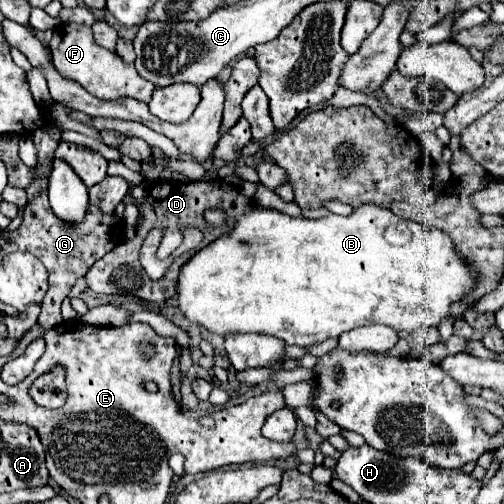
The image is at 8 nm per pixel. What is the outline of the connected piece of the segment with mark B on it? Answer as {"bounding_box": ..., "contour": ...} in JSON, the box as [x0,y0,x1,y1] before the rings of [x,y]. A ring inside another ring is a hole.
{"bounding_box":[178,204,478,346],"contour":[[[366,204],[366,206],[356,208],[350,216],[328,214],[328,216],[310,220],[310,218],[294,218],[294,216],[288,216],[278,210],[256,206],[248,214],[242,214],[240,218],[236,218],[236,226],[228,234],[220,236],[218,240],[214,240],[206,248],[202,248],[198,254],[194,254],[186,262],[186,266],[182,266],[180,276],[178,276],[178,296],[180,296],[180,310],[184,312],[184,316],[190,322],[204,326],[218,336],[224,332],[258,332],[258,334],[274,336],[288,346],[290,344],[310,346],[310,344],[324,342],[330,336],[340,336],[342,332],[348,332],[350,328],[368,326],[368,324],[384,324],[384,326],[394,328],[396,332],[418,332],[422,328],[440,326],[444,320],[452,318],[450,306],[456,302],[462,302],[464,296],[476,286],[476,280],[478,280],[476,270],[472,268],[472,264],[466,264],[458,256],[458,252],[454,250],[454,242],[448,234],[444,234],[440,228],[434,228],[434,226],[428,226],[422,222],[398,218],[388,208]]]}

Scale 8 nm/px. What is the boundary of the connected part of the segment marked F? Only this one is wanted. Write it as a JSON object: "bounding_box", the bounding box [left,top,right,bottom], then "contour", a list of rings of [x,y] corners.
{"bounding_box":[48,24,154,102],"contour":[[[60,24],[48,44],[54,68],[68,80],[74,80],[82,84],[84,90],[88,90],[92,96],[100,100],[120,100],[124,96],[136,98],[140,102],[150,102],[154,84],[150,82],[138,82],[138,72],[132,64],[126,64],[116,52],[110,52],[98,44],[94,44],[92,28],[84,24]]]}

